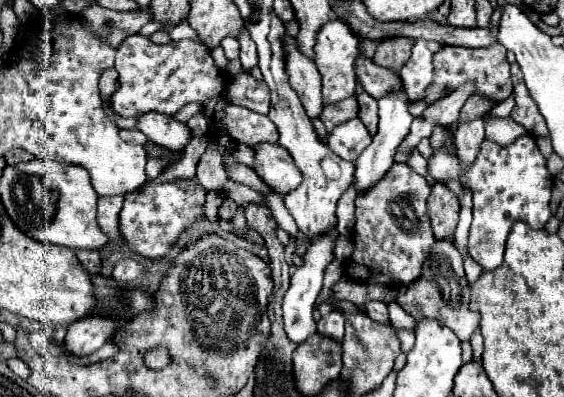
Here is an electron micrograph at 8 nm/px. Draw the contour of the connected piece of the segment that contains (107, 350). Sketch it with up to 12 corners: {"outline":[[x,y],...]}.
{"outline":[[109,339],[99,351],[89,355],[89,363],[109,359],[119,351],[117,343]]}

